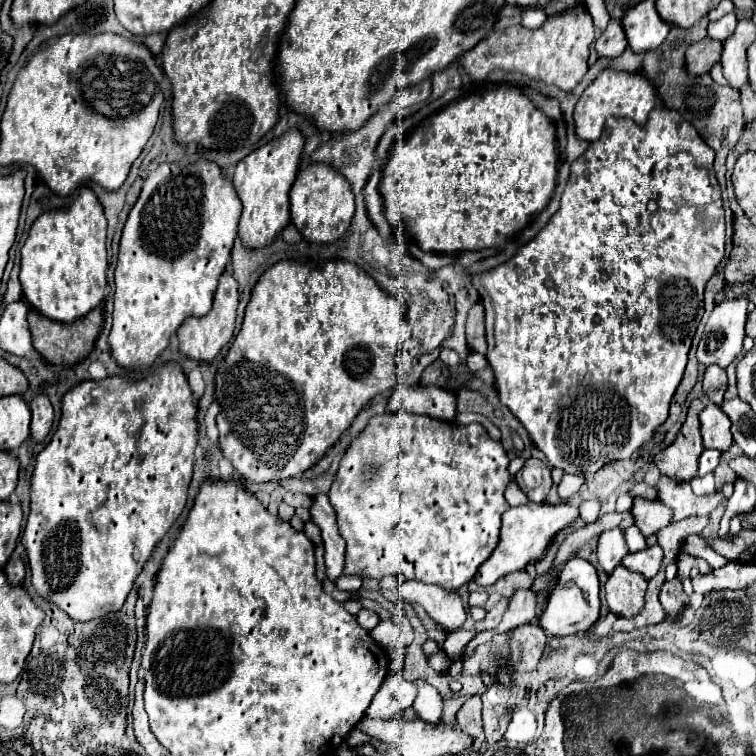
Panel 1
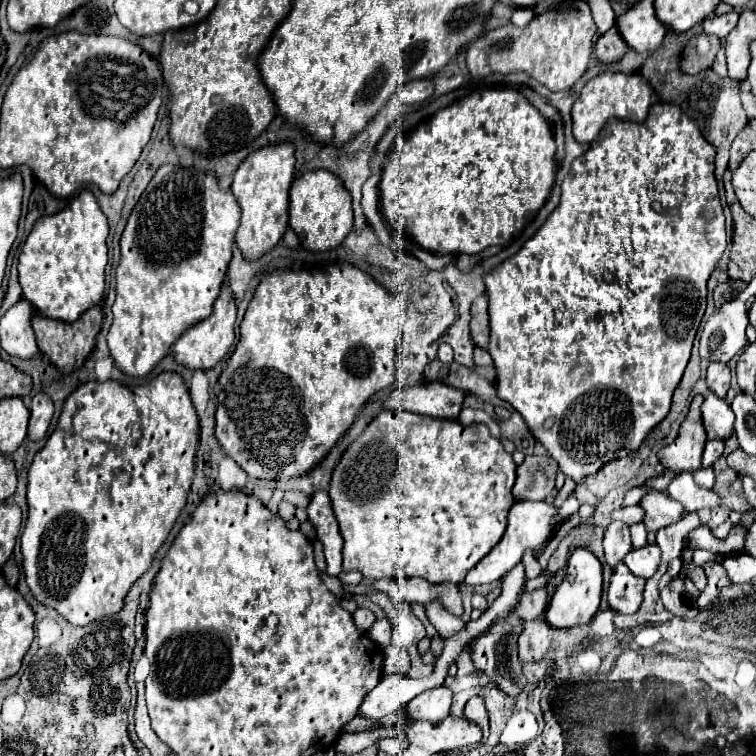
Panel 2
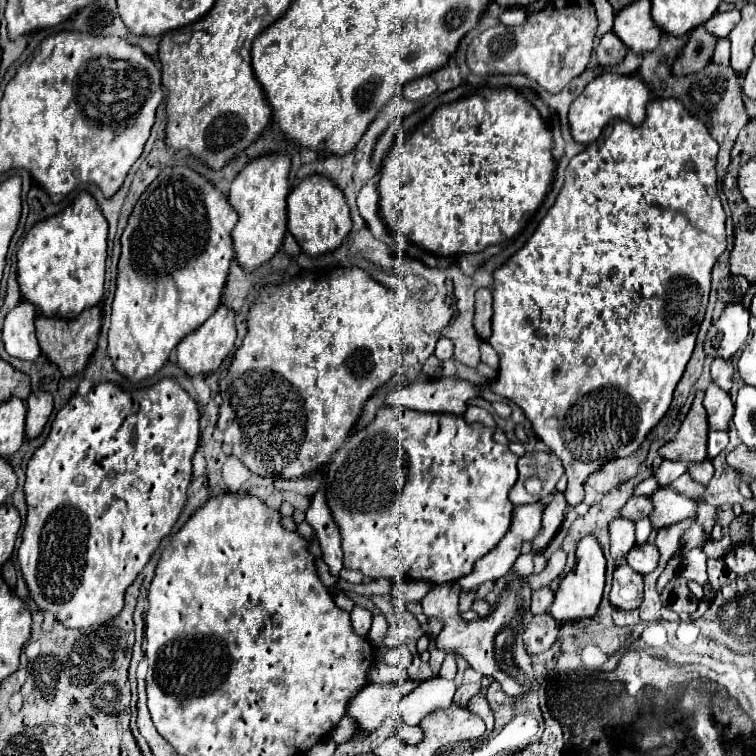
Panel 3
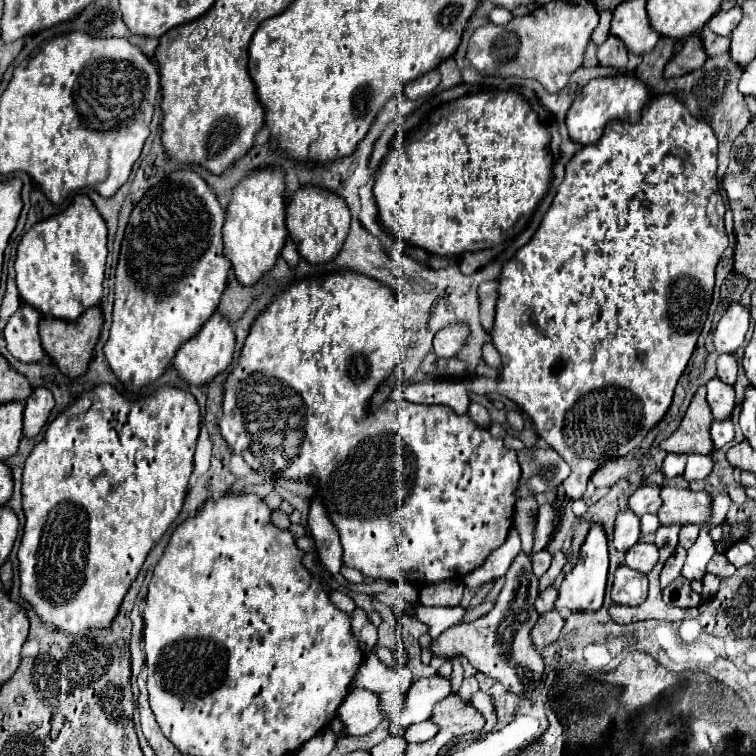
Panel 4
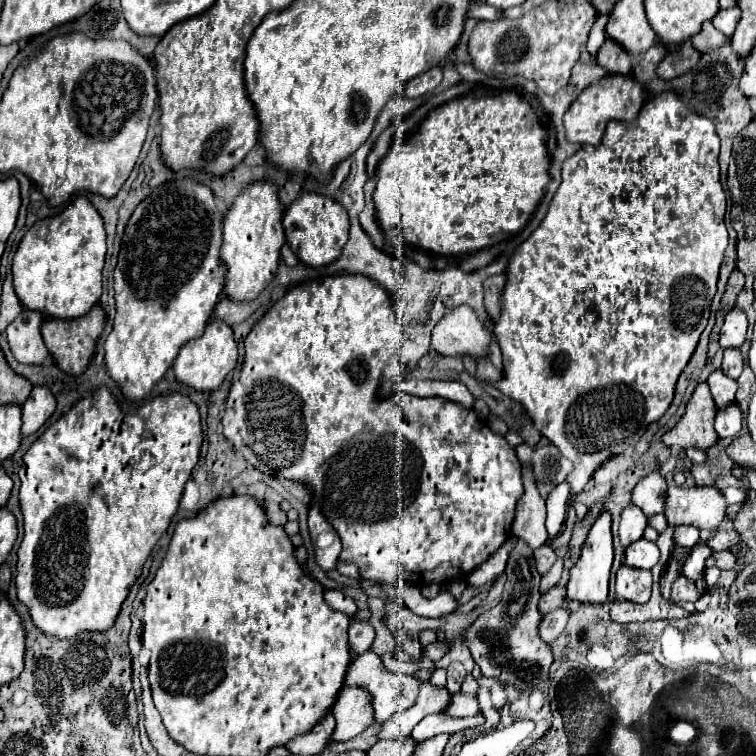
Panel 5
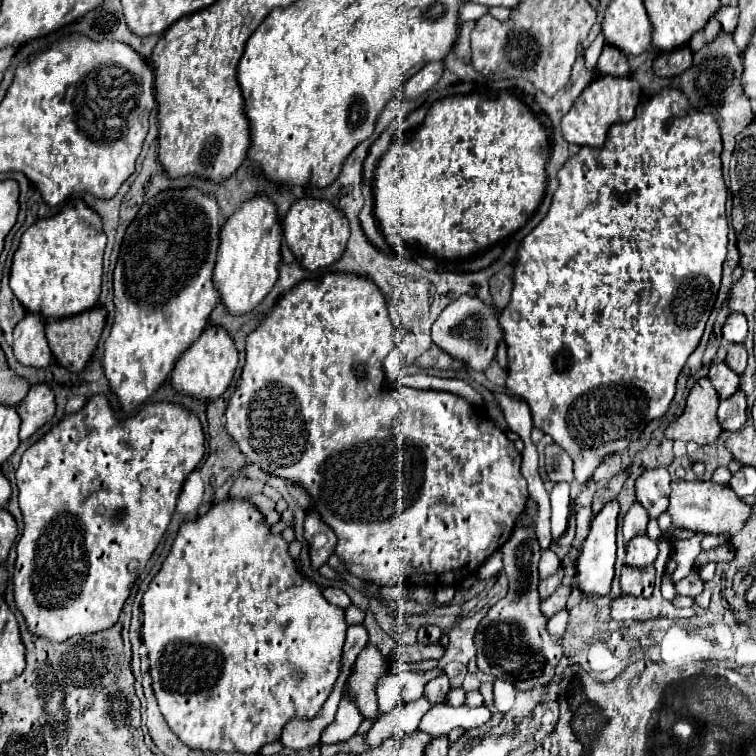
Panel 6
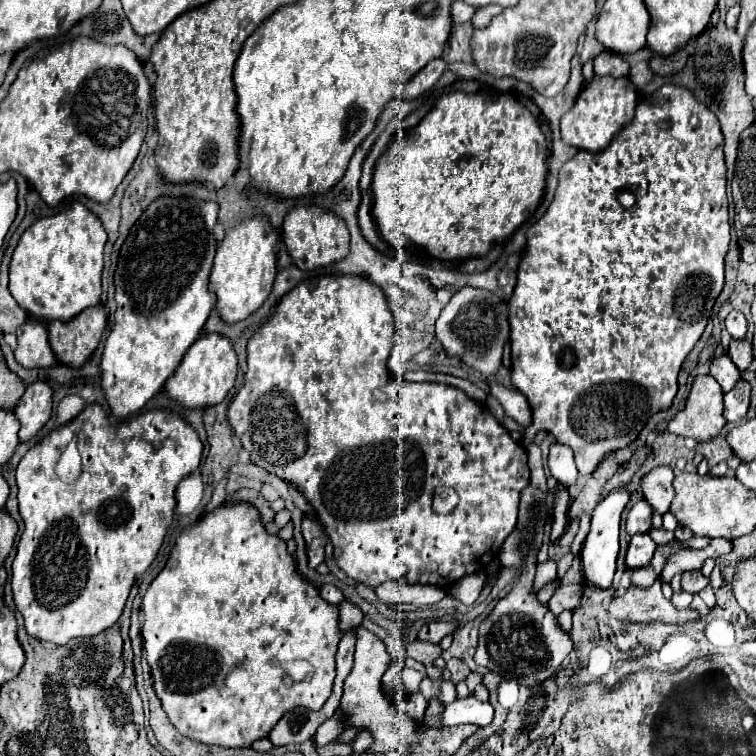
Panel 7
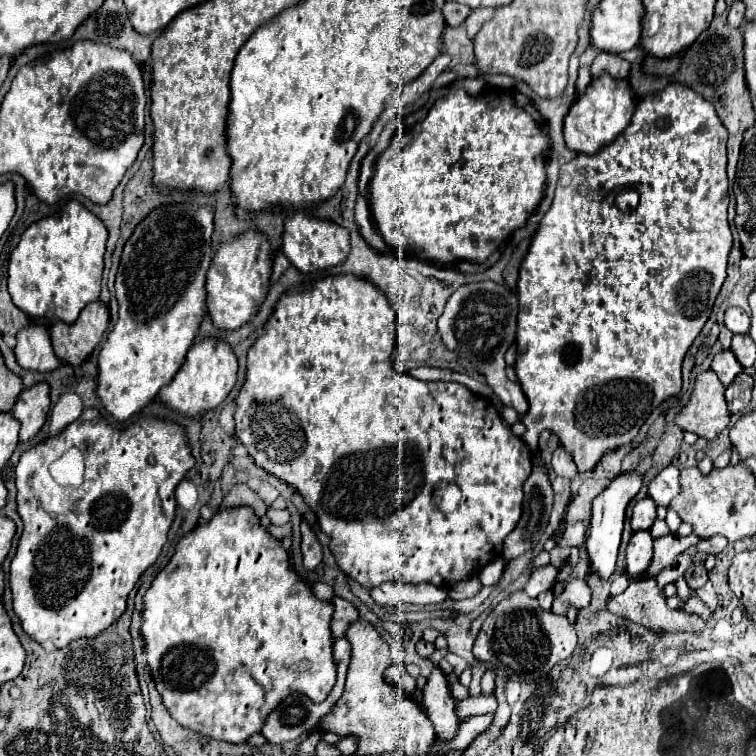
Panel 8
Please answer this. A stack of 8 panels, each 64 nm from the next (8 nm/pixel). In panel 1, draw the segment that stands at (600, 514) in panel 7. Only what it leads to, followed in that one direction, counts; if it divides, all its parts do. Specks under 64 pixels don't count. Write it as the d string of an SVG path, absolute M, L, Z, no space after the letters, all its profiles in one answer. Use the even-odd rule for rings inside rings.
M582 558L568 560L558 574L558 582L548 596L548 604L544 612L538 616L538 626L542 626L542 630L558 638L580 634L580 632L590 632L592 626L598 622L598 612L600 612L598 594L600 594L600 588L598 588L596 568Z

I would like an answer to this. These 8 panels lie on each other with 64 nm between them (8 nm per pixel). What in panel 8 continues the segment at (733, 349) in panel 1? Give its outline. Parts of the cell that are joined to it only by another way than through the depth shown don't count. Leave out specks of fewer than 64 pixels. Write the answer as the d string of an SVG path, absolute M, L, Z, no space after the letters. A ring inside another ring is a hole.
M728 308L724 314L724 324L732 334L746 334L750 326L750 316L742 308Z

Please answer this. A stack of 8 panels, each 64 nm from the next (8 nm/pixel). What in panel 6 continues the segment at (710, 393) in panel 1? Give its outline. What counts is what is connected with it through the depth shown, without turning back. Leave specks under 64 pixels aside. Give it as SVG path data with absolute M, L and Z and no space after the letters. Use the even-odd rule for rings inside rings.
M730 344L730 346L728 346L726 366L728 366L730 370L734 370L738 376L746 370L746 358L748 358L748 354L746 354L744 344Z

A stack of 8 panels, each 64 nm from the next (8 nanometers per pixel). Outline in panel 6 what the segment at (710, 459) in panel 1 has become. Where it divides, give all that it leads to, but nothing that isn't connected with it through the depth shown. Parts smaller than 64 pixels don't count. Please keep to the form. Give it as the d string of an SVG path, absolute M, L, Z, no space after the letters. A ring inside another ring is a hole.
M736 392L736 396L720 402L718 422L724 432L738 432L744 428L744 424L746 424L746 398L742 392Z

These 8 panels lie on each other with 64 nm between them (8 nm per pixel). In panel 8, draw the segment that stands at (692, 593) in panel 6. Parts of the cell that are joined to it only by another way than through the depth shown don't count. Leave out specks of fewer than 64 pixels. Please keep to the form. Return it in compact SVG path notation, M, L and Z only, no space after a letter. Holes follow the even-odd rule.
M694 566L694 568L686 570L684 578L686 578L686 584L690 586L690 590L694 592L694 590L702 588L708 582L708 572L706 572L704 566Z

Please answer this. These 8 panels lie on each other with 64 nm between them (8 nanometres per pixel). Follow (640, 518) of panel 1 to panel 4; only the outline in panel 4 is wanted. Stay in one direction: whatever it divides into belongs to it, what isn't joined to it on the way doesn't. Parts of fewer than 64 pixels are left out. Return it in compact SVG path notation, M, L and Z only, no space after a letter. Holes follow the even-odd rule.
M664 486L660 490L660 498L662 498L662 506L658 510L658 518L662 526L668 524L704 526L710 518L710 500L706 492Z

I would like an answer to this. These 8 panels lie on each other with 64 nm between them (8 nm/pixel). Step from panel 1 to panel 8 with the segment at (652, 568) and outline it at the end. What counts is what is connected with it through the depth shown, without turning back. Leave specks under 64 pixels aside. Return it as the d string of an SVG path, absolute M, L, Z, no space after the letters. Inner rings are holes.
M648 530L634 532L630 544L626 548L626 572L636 578L638 574L646 572L652 560L652 536Z

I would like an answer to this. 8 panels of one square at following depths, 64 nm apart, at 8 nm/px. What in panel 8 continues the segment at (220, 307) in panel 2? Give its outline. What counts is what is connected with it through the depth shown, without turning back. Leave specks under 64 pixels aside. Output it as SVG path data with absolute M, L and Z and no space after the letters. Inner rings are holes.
M202 338L188 350L182 368L158 392L158 396L166 406L174 410L180 410L188 416L202 416L204 412L222 404L222 400L236 384L236 372L238 372L238 360L232 348L216 338Z

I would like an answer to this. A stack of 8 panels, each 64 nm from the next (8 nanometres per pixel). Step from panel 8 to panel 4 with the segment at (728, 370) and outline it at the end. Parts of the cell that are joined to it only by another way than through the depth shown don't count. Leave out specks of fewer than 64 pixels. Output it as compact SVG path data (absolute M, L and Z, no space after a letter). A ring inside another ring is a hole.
M712 378L708 384L708 406L714 414L714 420L720 422L720 418L730 418L732 412L734 412L734 406L736 406L736 400L734 400L734 388L730 384L724 384L722 380L718 378Z

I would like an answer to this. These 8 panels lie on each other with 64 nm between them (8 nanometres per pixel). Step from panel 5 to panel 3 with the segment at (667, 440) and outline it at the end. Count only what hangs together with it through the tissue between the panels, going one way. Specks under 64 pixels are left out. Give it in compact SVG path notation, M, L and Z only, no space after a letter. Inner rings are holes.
M698 392L676 438L658 450L664 460L690 464L690 462L702 462L706 458L708 422L702 400L704 400L704 392Z

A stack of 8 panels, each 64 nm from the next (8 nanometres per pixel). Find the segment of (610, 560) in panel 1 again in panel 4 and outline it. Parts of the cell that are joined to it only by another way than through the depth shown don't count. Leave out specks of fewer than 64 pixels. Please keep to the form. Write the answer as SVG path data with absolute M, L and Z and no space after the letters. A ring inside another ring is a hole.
M624 510L616 516L614 524L614 548L628 552L640 540L640 518L630 510Z

